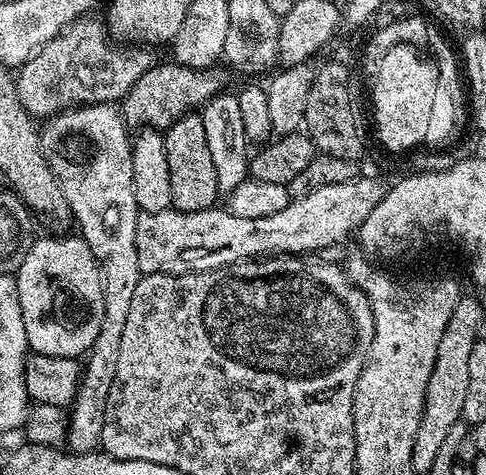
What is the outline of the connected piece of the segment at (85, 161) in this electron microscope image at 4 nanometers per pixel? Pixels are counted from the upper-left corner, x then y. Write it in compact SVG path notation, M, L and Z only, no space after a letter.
M110 102L93 106L74 106L70 110L64 110L47 119L39 127L38 133L40 147L62 188L62 196L66 196L71 217L74 222L76 218L77 224L80 225L79 237L83 238L90 252L94 252L94 260L100 266L102 276L102 328L98 328L98 336L86 355L88 363L83 363L80 387L70 403L70 413L67 415L67 449L74 454L91 454L100 444L106 396L110 396L110 384L114 384L114 371L118 368L118 348L122 344L122 331L126 329L126 315L130 312L130 304L134 300L134 288L138 288L142 277L138 268L138 247L134 244L134 232L138 228L140 209L138 200L134 200L132 138L123 113Z

